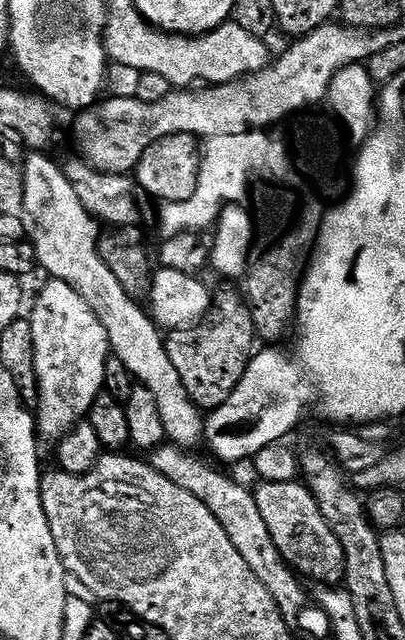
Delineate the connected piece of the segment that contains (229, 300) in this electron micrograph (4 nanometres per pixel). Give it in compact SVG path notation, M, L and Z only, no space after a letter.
M231 290L214 295L210 322L211 326L200 324L188 330L170 331L165 338L167 355L181 376L185 392L203 412L213 411L229 400L251 362L257 343L251 310Z

